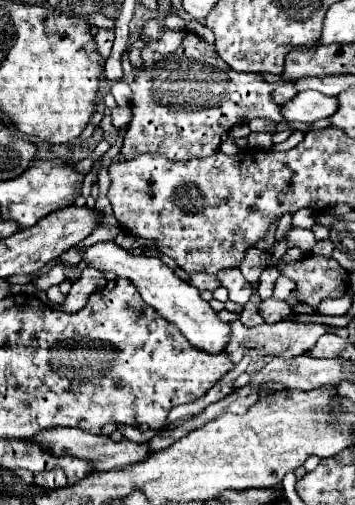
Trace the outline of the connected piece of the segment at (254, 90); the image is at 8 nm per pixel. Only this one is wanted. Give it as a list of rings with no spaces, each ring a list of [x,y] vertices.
[[[164,17],[150,19],[144,27],[144,39],[148,41],[148,47],[142,49],[144,69],[136,75],[136,79],[130,83],[132,87],[132,123],[124,137],[124,145],[120,149],[120,155],[124,159],[134,159],[142,153],[158,153],[164,157],[170,157],[172,161],[180,161],[182,157],[208,157],[210,153],[218,151],[222,133],[228,133],[230,127],[236,123],[248,123],[250,119],[268,119],[274,123],[284,123],[282,117],[282,105],[278,105],[272,99],[274,87],[266,83],[266,79],[258,73],[234,73],[234,69],[226,69],[222,65],[222,59],[218,57],[212,43],[204,41],[192,31],[170,31],[162,27]]]

